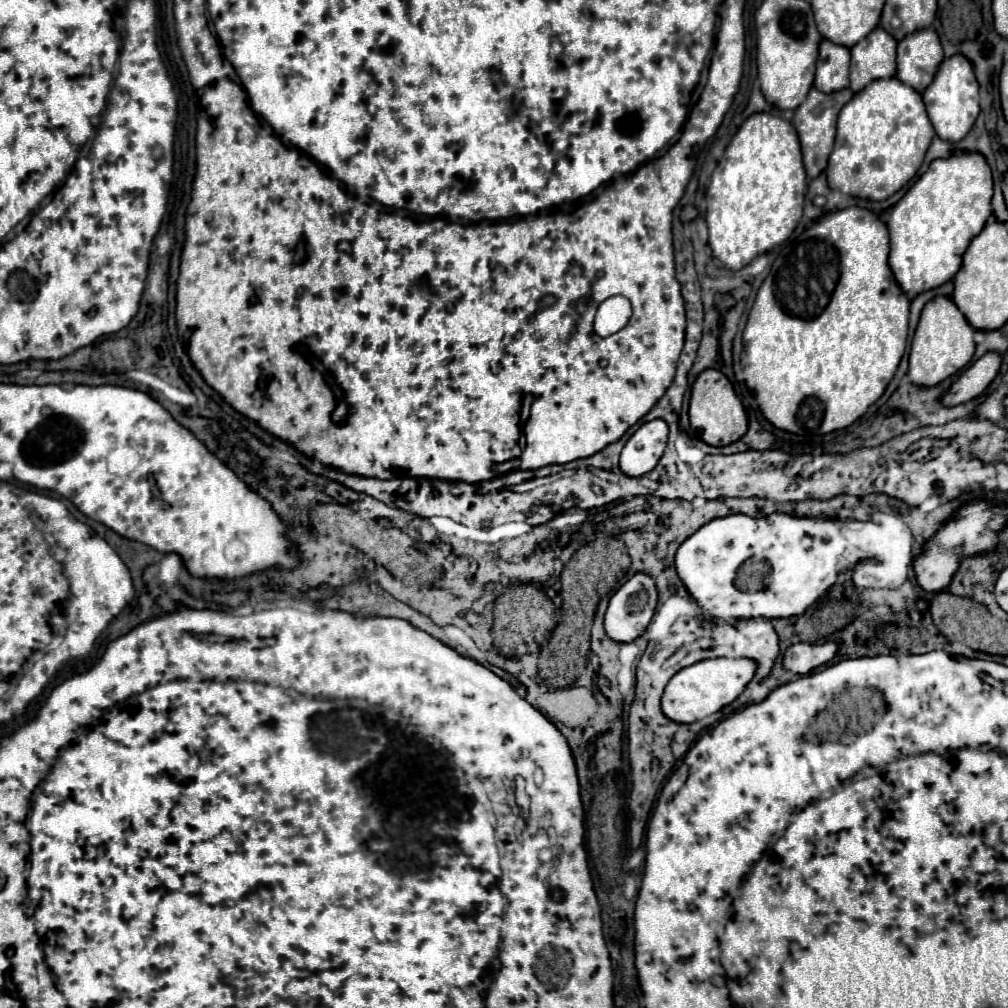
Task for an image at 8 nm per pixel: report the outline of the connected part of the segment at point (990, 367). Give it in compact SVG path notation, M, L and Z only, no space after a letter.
M988 352L982 358L978 358L964 374L962 378L958 378L950 392L944 398L946 406L956 406L956 404L964 404L968 400L978 398L988 386L990 382L996 378L998 370L1000 370L1000 354L998 352Z

